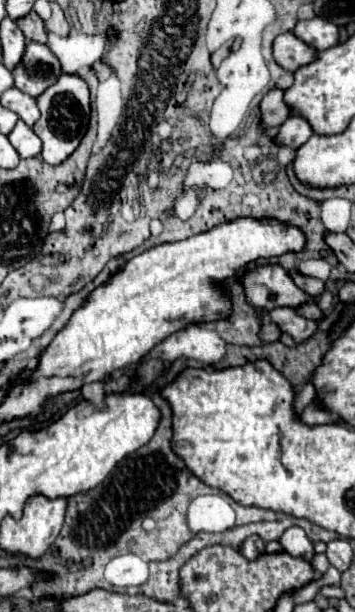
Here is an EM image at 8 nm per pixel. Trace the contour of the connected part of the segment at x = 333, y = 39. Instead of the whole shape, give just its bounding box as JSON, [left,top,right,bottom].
[294,16,338,50]

